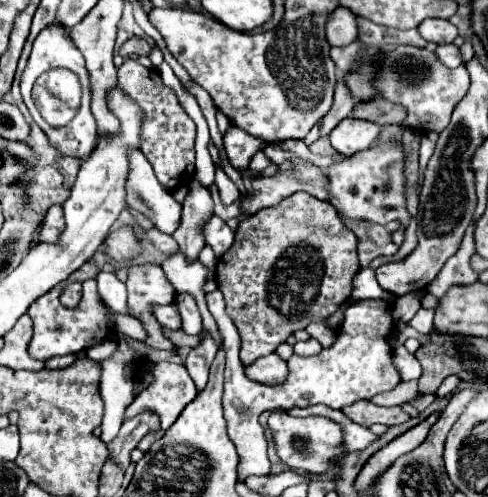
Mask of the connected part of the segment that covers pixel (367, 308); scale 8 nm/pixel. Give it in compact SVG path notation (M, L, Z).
M220 291L206 295L208 309L216 319L218 331L222 335L222 347L226 353L226 383L224 383L224 419L228 423L228 437L236 445L240 463L238 463L238 481L246 481L250 475L266 477L270 475L270 461L266 455L264 429L258 423L258 415L268 409L280 409L278 405L316 405L324 403L332 409L344 409L362 399L370 399L378 393L390 391L400 383L398 371L392 365L392 347L386 337L392 335L394 319L390 315L388 301L360 301L346 309L346 319L340 327L340 333L330 349L322 349L314 357L292 355L288 359L288 379L280 385L262 385L250 381L244 375L244 365L238 357L240 337L226 313L226 303Z

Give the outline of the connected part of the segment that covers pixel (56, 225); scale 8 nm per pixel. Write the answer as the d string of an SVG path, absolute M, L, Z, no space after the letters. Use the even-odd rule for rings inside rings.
M54 205L48 211L48 217L44 219L40 233L38 233L38 241L56 241L56 237L60 237L60 233L64 231L64 215L62 215L62 207Z

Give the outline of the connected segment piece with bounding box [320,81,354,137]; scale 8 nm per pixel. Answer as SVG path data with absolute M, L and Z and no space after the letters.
M338 81L336 85L336 93L334 93L334 105L330 109L330 113L322 119L320 123L320 137L330 135L330 131L350 115L350 111L354 109L354 101L352 97L346 95L346 85L342 81Z

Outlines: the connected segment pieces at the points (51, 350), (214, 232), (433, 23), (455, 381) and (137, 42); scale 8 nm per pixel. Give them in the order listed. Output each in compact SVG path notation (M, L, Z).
M88 261L86 265L82 265L64 285L52 289L52 291L62 291L68 283L74 281L86 281L84 285L84 297L80 301L80 305L76 309L66 309L60 305L56 293L46 293L44 297L40 297L40 301L32 303L32 309L28 309L28 315L34 321L34 337L30 341L28 353L36 359L50 359L50 357L58 357L58 355L70 355L70 353L80 353L108 337L112 337L112 329L110 329L110 309L104 305L104 301L100 299L98 291L96 291L96 267L92 261Z
M212 215L204 223L202 233L204 233L206 245L212 247L217 259L222 257L232 247L232 243L234 243L234 231L220 217L216 217L216 215Z
M424 19L418 25L418 31L428 43L436 43L436 45L452 43L458 35L458 29L446 19Z
M455 375L448 376L444 381L441 383L435 395L437 397L446 397L447 395L452 394L455 392L456 388L460 383L460 379Z
M132 37L132 39L128 39L128 41L120 47L119 54L123 58L129 57L131 54L148 56L151 50L152 47L150 47L144 39L140 39L140 37Z

